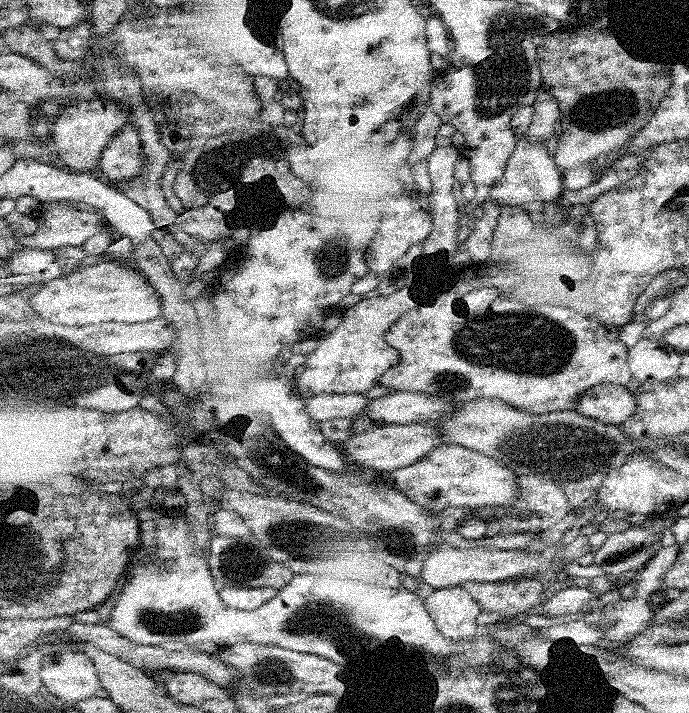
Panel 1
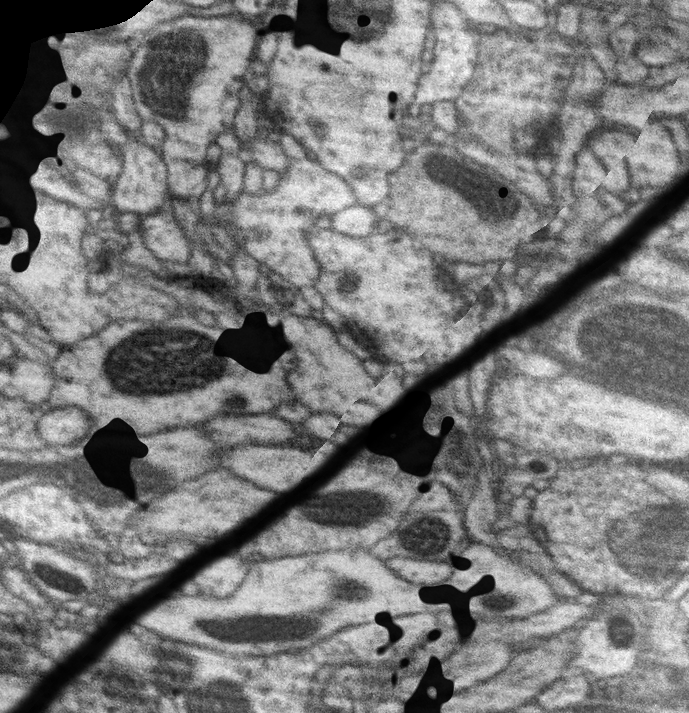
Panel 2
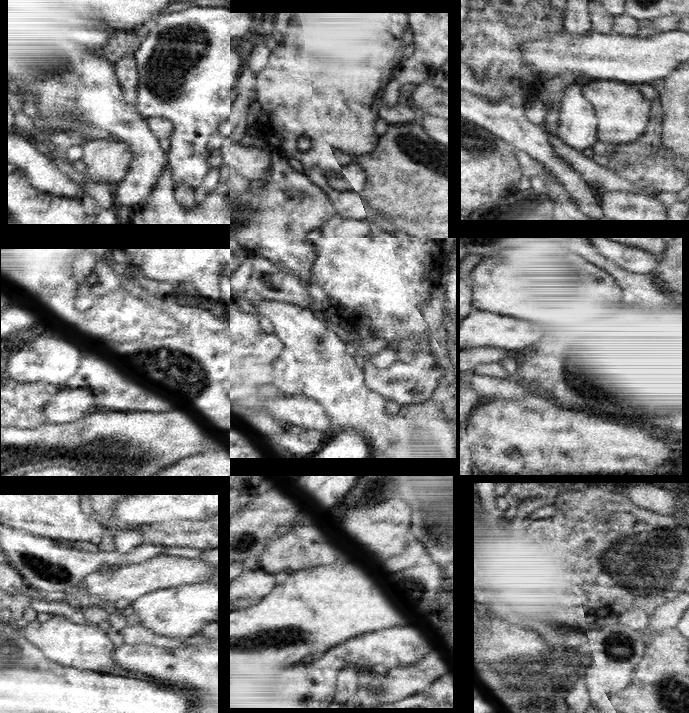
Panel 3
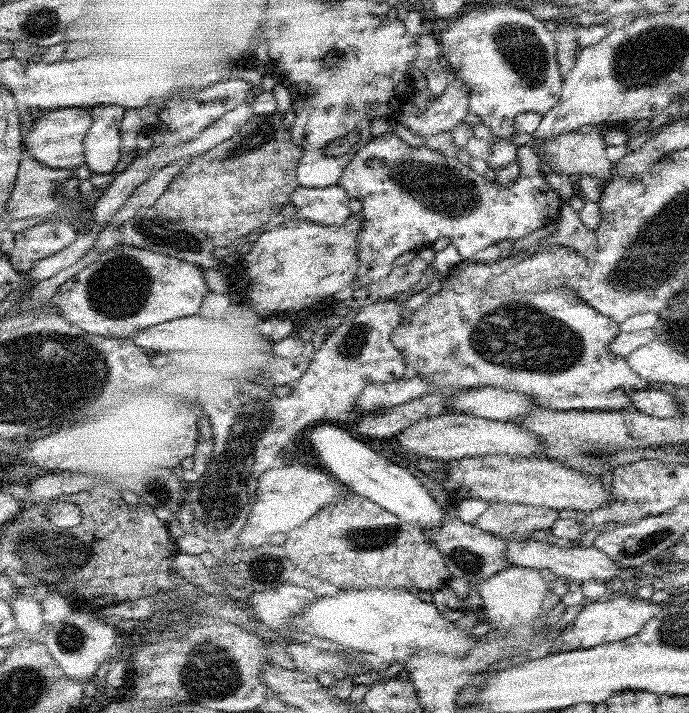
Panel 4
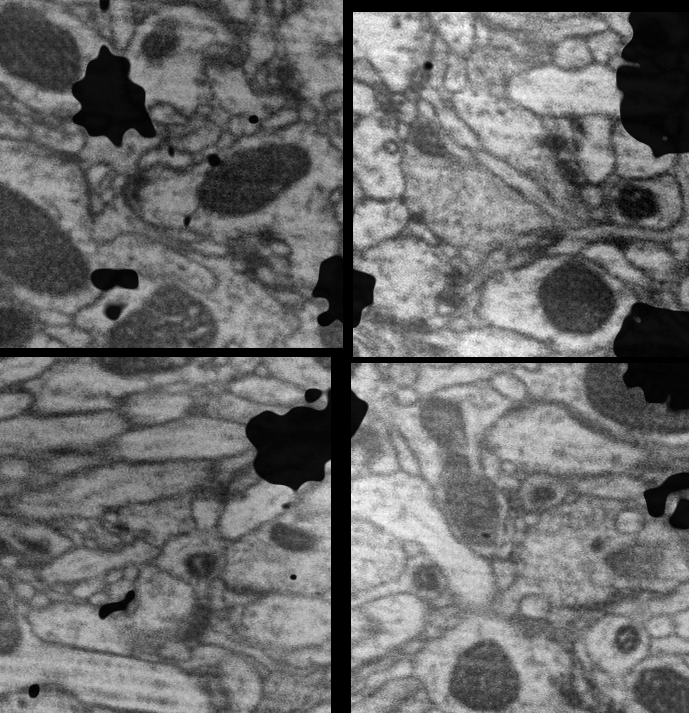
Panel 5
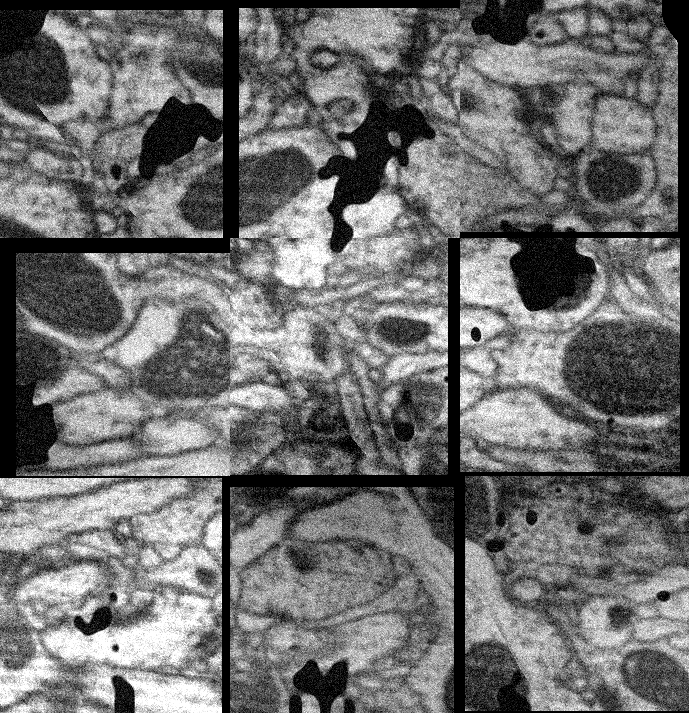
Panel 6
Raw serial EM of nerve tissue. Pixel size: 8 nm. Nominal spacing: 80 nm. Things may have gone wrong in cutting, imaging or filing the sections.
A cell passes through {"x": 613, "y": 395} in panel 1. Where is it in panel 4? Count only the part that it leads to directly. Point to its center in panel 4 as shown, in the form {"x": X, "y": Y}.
{"x": 654, "y": 402}

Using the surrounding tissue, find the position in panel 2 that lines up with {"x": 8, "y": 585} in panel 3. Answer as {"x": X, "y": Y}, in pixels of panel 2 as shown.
{"x": 18, "y": 590}

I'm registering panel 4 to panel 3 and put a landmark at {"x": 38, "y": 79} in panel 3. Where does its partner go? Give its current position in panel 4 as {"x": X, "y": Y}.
{"x": 654, "y": 72}

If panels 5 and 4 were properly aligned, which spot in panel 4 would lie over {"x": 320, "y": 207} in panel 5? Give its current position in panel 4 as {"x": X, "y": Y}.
{"x": 366, "y": 216}

